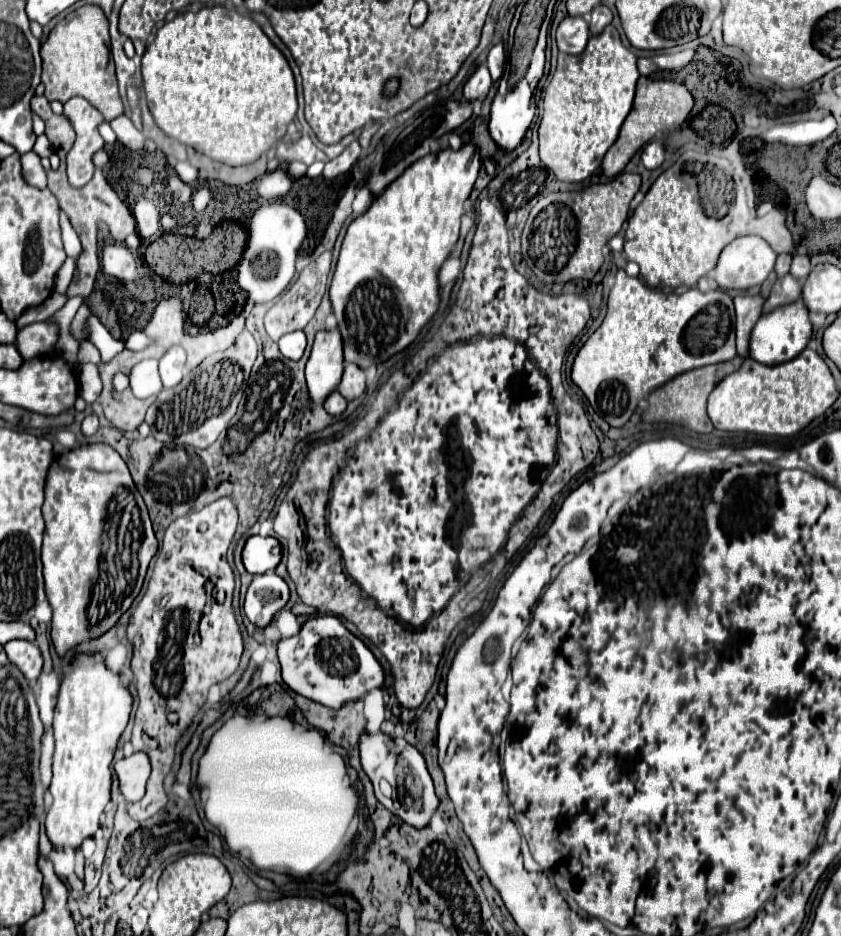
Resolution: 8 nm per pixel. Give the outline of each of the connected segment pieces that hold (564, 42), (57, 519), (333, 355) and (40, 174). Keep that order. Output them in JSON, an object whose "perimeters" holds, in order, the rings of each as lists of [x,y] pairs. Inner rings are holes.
{"perimeters":[[[[567,16],[555,32],[557,48],[565,54],[581,54],[589,40],[589,24],[581,16]]],[[[107,444],[81,446],[59,454],[49,470],[43,504],[45,536],[41,560],[45,594],[53,608],[51,642],[61,658],[81,642],[95,638],[91,626],[87,626],[87,602],[91,602],[91,590],[99,580],[99,554],[107,504],[119,486],[127,486],[133,496],[139,498],[125,462]]],[[[337,328],[317,332],[305,374],[309,394],[315,402],[323,402],[337,388],[343,374],[343,340]]],[[[27,152],[21,156],[21,172],[27,184],[45,190],[47,188],[47,172],[41,166],[41,160],[35,152]]]]}

